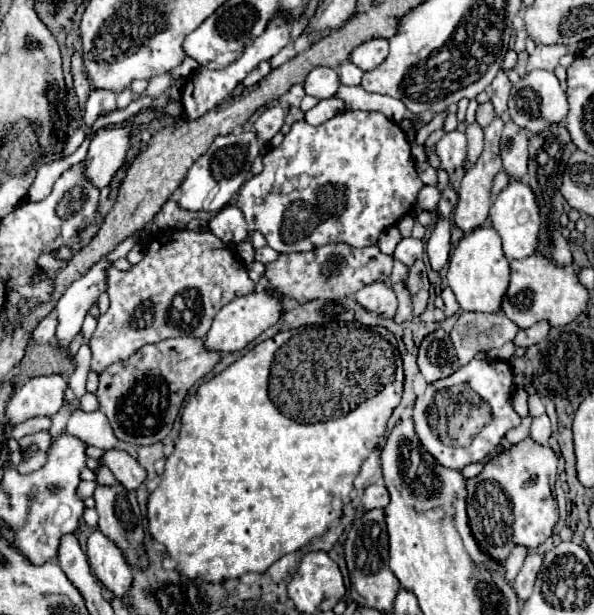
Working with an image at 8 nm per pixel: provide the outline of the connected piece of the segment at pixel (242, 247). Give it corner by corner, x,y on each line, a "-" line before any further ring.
249,240
237,244
237,246
235,246
235,252
237,252
239,258
245,262
245,266
249,266
249,264
255,260
255,248
253,248
253,244
251,244

